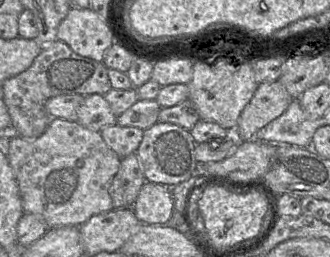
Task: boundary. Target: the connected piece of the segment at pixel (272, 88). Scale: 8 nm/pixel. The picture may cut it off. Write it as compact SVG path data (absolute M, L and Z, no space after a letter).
M279 81L258 84L237 121L242 141L250 140L258 130L282 115L292 100L292 96Z

